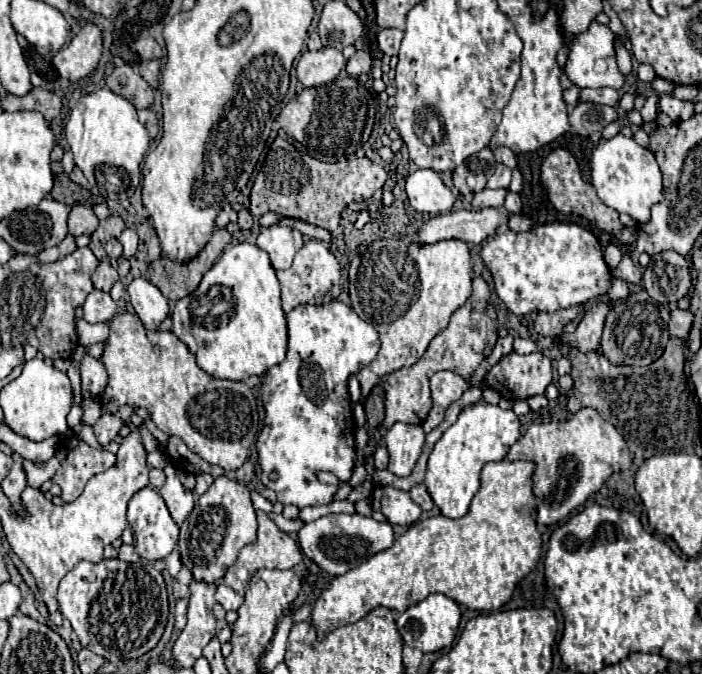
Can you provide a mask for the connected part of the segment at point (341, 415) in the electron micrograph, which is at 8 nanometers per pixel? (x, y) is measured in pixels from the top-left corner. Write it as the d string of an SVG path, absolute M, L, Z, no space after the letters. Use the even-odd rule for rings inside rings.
M339 300L329 304L299 304L285 316L289 328L287 356L261 376L261 400L265 408L263 428L257 438L261 480L277 492L277 500L283 506L321 506L333 502L339 486L319 482L319 470L327 470L343 482L351 478L357 426L351 412L347 378L375 360L379 334L351 306ZM273 470L279 474L277 480L269 478Z

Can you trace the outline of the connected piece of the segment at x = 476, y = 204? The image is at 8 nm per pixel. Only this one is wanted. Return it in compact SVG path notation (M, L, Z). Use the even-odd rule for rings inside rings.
M485 188L485 190L481 190L481 192L477 192L477 194L473 196L473 200L471 200L471 206L473 206L473 210L503 206L505 194L507 194L507 190L503 190L503 188L499 188L499 190Z

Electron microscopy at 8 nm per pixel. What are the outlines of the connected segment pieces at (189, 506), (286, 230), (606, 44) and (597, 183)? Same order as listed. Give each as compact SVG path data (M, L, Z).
M167 464L167 466L163 468L163 472L165 472L167 480L165 480L163 488L159 490L159 494L163 496L163 500L165 500L171 516L173 516L173 520L175 520L177 524L183 524L185 518L191 514L197 496L179 482L177 470L175 470L171 464Z
M269 226L261 230L255 244L269 254L275 270L285 270L291 266L293 256L301 250L303 234L291 226Z
M593 20L585 32L579 32L579 34L571 36L565 74L579 88L603 88L603 86L609 86L609 88L621 90L623 74L619 72L617 62L615 62L613 32L609 30L609 26L603 26L597 20Z
M617 134L601 140L591 156L591 180L597 196L617 212L625 212L635 224L643 226L651 220L651 206L663 200L663 180L651 150L639 146L633 138Z

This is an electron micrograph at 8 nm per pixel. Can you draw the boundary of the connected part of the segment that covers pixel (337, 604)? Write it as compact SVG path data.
M529 460L485 464L481 488L463 518L451 520L439 514L419 520L409 526L391 548L327 582L311 612L311 622L317 626L319 636L327 630L361 620L375 606L405 612L409 606L435 592L479 612L493 612L507 604L517 582L527 576L541 558L541 534L535 522L537 506L531 480L533 472L535 462Z

